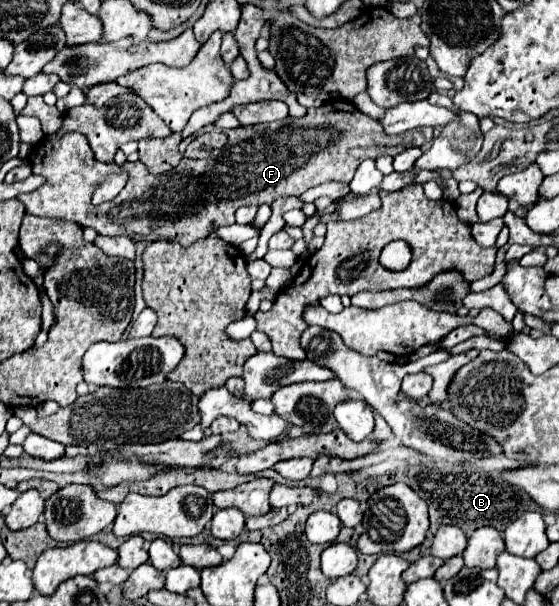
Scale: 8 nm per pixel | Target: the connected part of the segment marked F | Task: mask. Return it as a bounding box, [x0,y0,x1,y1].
[18,98,432,248]

